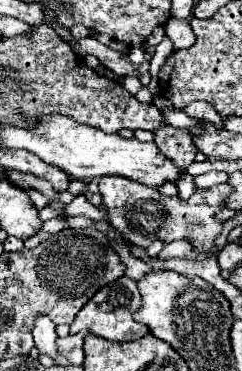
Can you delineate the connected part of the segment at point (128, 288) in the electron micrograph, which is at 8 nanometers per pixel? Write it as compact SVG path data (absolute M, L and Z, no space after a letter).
M121 276L119 280L115 280L113 284L103 286L77 314L75 322L71 324L71 334L77 334L81 330L89 330L95 336L101 336L105 340L113 340L113 342L125 342L125 340L139 340L143 338L149 328L145 324L139 324L131 318L131 314L141 306L141 294L137 290L135 280Z

